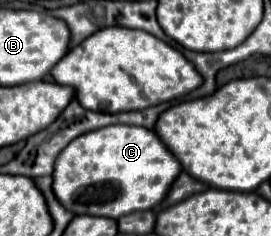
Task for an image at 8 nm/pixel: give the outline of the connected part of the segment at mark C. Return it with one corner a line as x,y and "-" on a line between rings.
114,124
88,132
60,152
54,162
52,190
72,214
120,218
136,210
150,210
164,198
180,174
180,162
158,140
156,132
140,126

